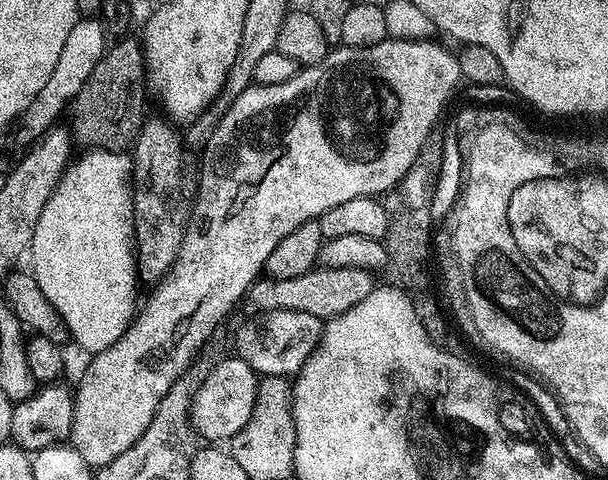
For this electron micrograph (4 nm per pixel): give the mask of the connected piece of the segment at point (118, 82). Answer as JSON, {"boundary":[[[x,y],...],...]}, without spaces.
{"boundary":[[[116,39],[97,62],[89,82],[81,86],[73,101],[75,124],[73,132],[87,143],[87,146],[102,146],[109,152],[123,152],[130,149],[145,123],[143,116],[143,72],[145,53],[138,39]]]}

